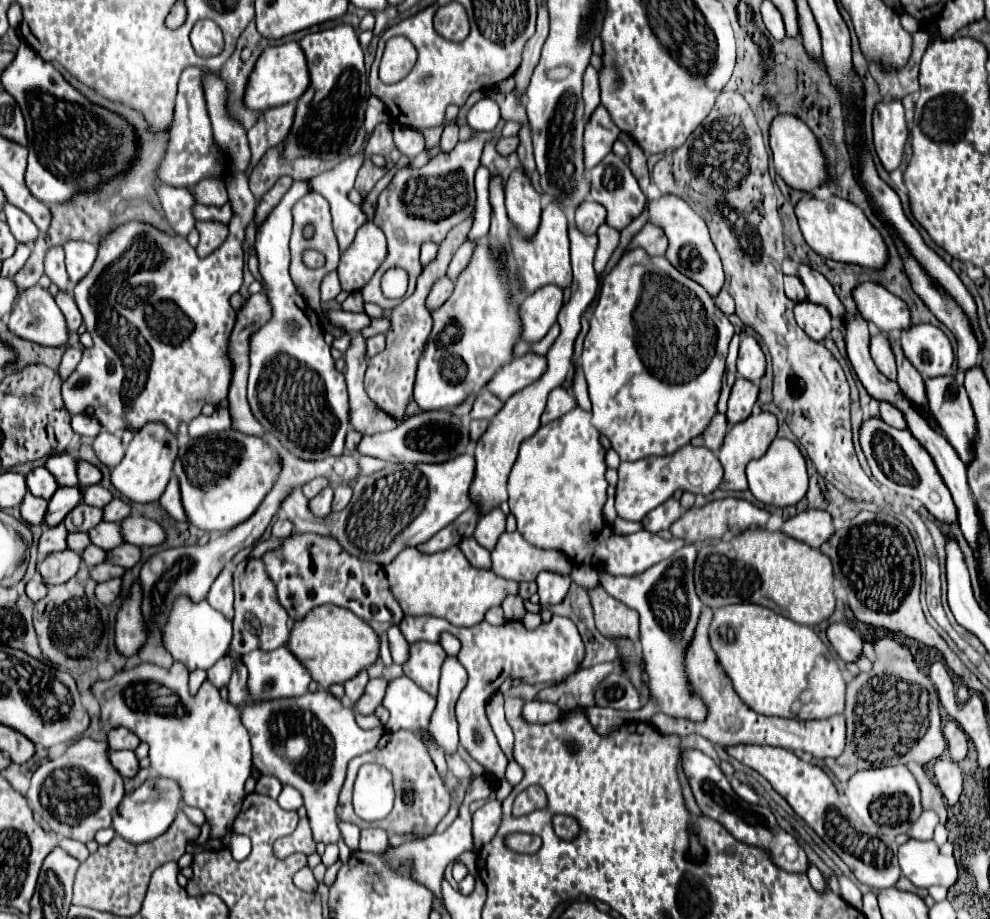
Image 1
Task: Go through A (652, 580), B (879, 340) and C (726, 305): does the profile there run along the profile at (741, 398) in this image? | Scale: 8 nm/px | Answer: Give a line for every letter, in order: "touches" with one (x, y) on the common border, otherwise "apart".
A: apart
B: apart
C: apart

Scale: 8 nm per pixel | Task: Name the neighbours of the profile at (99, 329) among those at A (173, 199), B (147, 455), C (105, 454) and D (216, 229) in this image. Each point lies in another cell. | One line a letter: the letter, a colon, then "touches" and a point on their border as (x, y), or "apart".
A: touches (180, 235)
B: touches (162, 426)
C: touches (109, 432)
D: touches (217, 248)

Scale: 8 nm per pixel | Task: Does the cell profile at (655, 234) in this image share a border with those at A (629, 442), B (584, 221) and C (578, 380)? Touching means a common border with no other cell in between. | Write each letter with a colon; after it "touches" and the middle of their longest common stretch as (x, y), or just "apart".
A: touches (646, 251)
B: apart
C: apart

